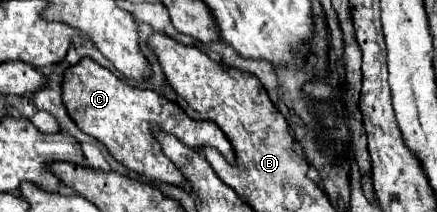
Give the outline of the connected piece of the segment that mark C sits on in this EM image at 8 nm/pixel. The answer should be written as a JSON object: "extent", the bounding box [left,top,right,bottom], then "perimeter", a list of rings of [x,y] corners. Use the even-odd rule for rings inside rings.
{"extent":[62,57,234,187],"perimeter":[[[82,57],[76,65],[70,65],[64,71],[62,81],[62,103],[66,105],[66,111],[74,119],[74,123],[90,137],[98,139],[106,145],[108,153],[120,161],[130,171],[158,181],[158,183],[170,183],[184,187],[182,173],[162,155],[160,145],[150,133],[150,123],[156,123],[162,131],[176,135],[184,145],[192,149],[202,149],[204,145],[216,147],[226,161],[234,161],[234,151],[226,135],[220,131],[220,127],[214,121],[194,121],[190,119],[176,103],[168,101],[166,97],[148,91],[132,87],[130,83],[120,81],[112,71],[102,69],[98,63],[94,63],[90,57]]]}

